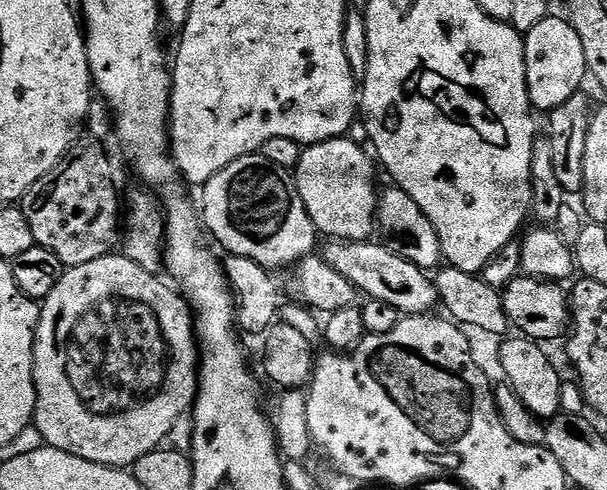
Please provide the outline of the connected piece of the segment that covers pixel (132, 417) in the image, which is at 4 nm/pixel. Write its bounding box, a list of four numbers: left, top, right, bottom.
[33,253,199,469]

